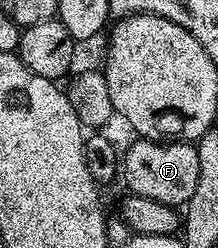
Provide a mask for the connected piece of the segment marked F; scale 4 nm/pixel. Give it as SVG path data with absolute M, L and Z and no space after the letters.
M137 137L122 154L122 178L128 181L127 189L138 196L158 200L167 206L187 207L194 188L198 185L198 152L191 142L151 142L148 138Z

